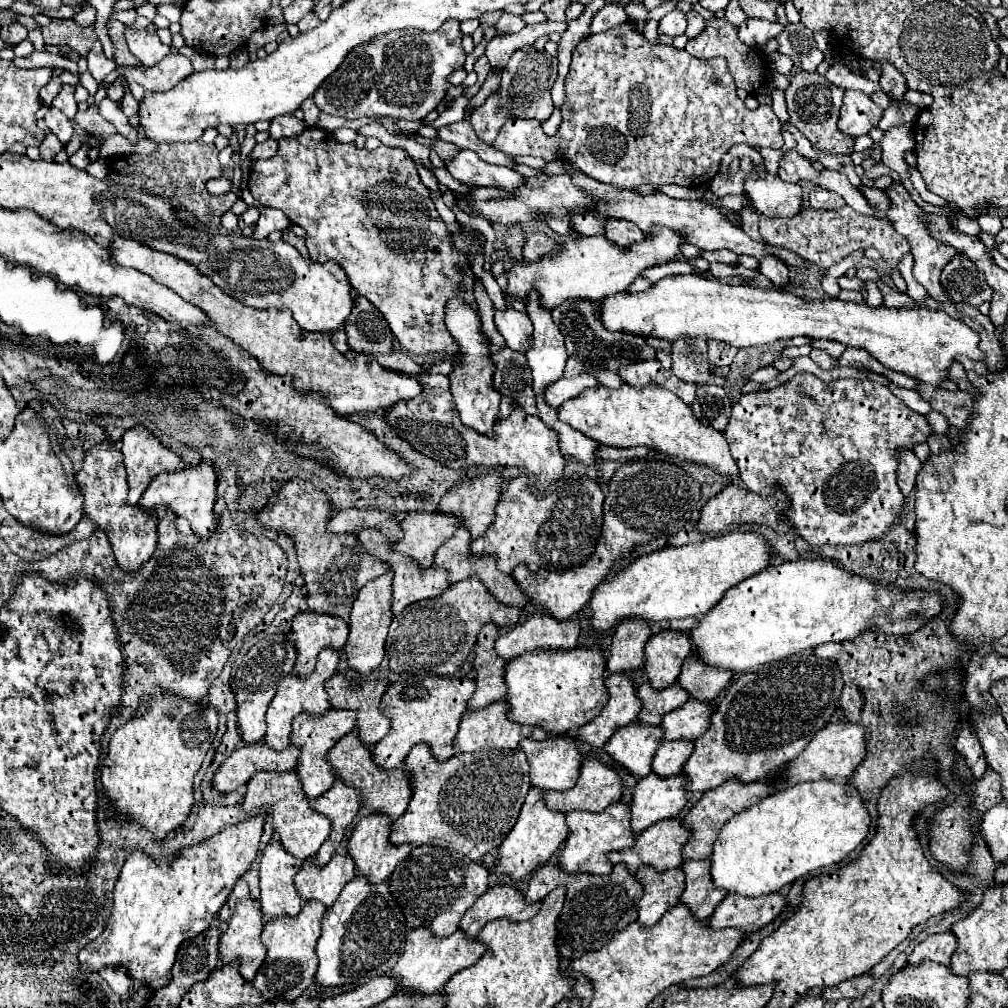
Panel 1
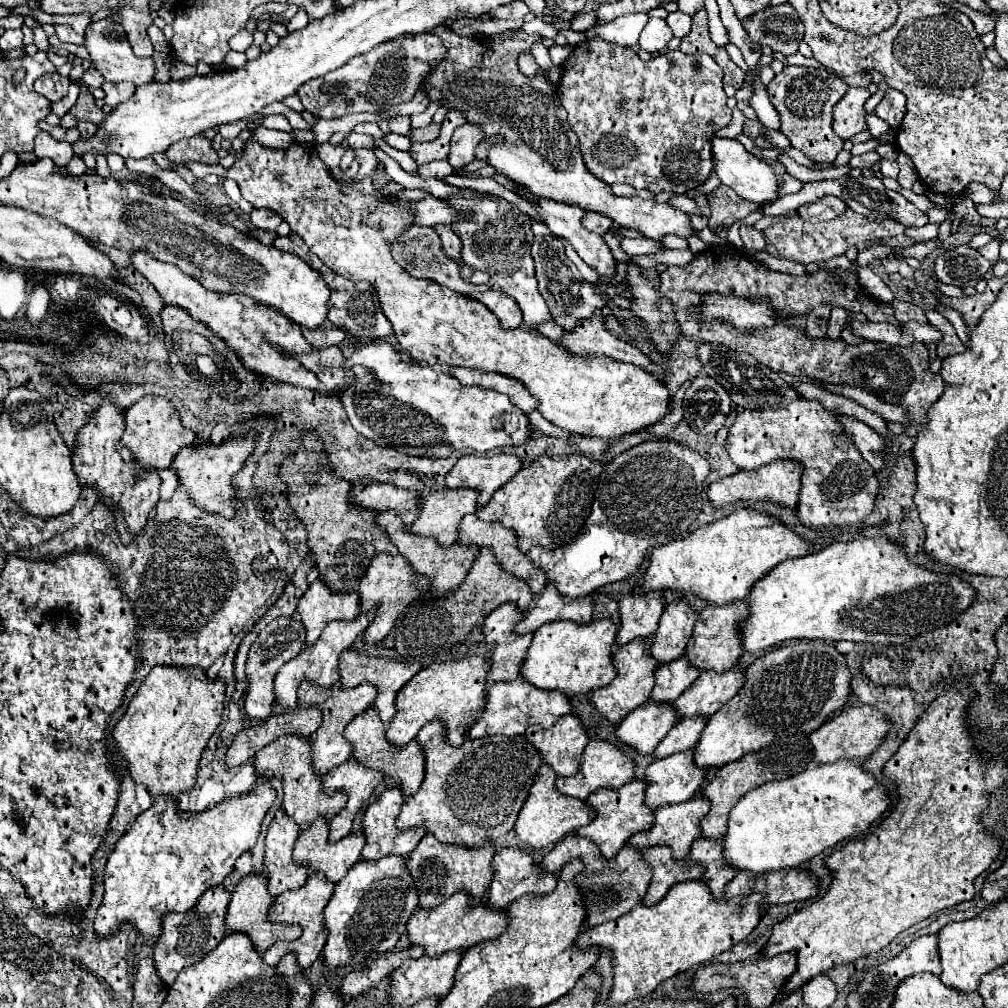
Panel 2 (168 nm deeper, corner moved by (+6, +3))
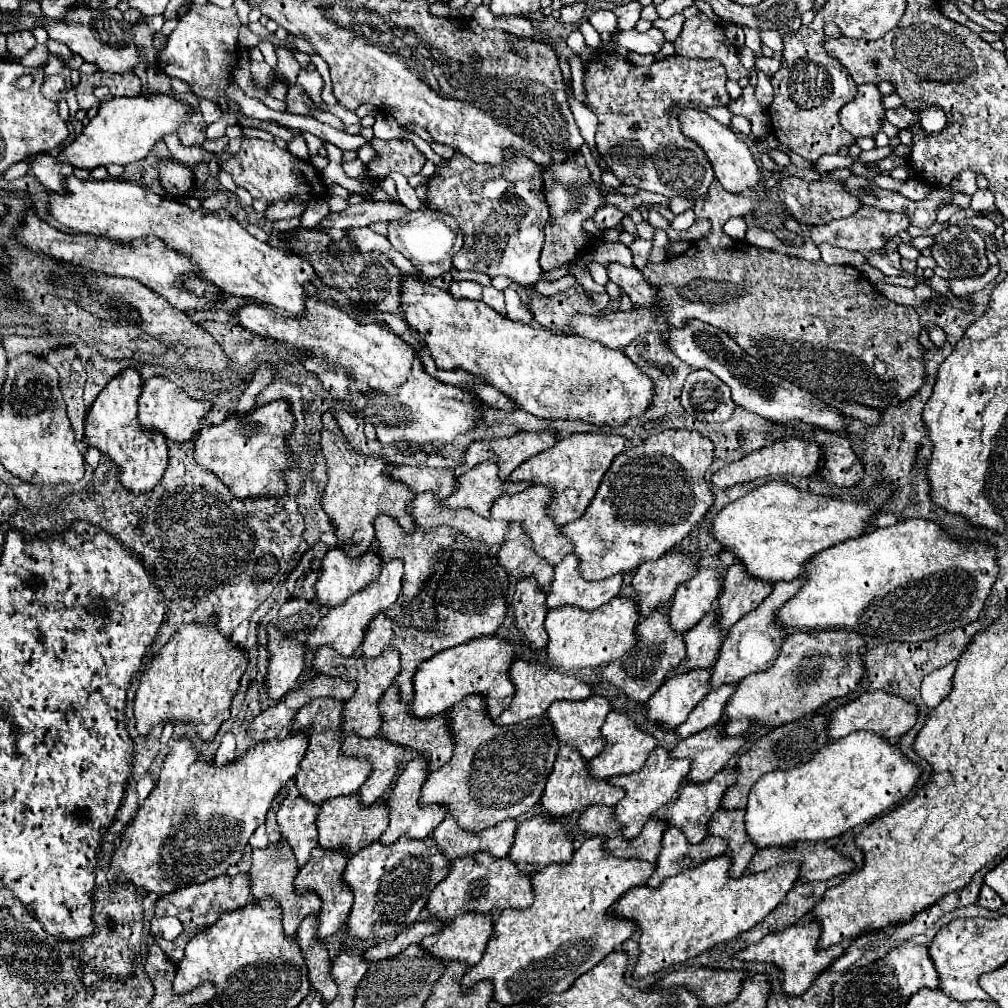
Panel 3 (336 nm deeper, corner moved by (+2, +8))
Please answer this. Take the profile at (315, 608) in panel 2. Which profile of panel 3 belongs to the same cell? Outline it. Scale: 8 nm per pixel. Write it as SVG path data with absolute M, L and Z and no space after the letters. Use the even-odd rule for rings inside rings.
M334 547L326 553L322 563L322 577L316 585L316 595L326 607L342 605L350 595L364 589L370 581L378 577L382 569L382 559L374 549L366 551L362 557L352 559L342 547Z

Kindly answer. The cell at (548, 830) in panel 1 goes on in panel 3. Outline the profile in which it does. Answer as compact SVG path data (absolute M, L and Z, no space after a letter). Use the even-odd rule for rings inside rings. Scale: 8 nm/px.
M562 745L554 763L554 771L548 777L544 795L542 795L542 807L544 813L548 813L550 817L566 817L572 813L582 813L588 807L596 805L596 803L604 803L604 805L616 805L620 799L624 797L624 793L618 787L612 787L608 781L596 781L588 767L586 761L582 761L582 755L578 753L578 749L570 747L570 745Z

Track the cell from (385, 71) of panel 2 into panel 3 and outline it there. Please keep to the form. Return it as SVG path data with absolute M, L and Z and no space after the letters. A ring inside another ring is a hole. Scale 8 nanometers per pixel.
M300 85L288 87L284 103L286 103L286 113L292 113L292 115L308 115L308 107L312 105L310 97Z

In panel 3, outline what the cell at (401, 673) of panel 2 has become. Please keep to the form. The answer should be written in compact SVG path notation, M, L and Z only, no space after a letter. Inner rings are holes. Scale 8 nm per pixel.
M460 533L454 545L442 551L444 573L434 591L434 617L416 619L416 625L400 625L398 621L380 613L370 623L366 639L362 643L362 653L364 657L378 657L388 645L400 649L402 671L396 677L396 683L400 687L400 697L406 705L414 697L412 677L422 661L428 661L444 649L466 643L468 639L492 635L502 625L506 617L508 591L512 589L514 581L502 569L502 565L498 565L498 549L500 547L488 547L480 541L470 541L464 533Z

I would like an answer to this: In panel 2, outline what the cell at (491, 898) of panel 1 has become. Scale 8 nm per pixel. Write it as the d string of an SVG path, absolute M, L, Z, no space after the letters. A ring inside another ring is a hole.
M502 848L492 860L492 870L494 870L494 874L492 874L492 882L488 886L488 898L486 898L486 908L490 908L490 910L502 910L510 902L514 902L526 894L546 896L556 888L556 880L558 880L558 874L542 872L534 864L534 858L528 852L518 850L518 848Z

